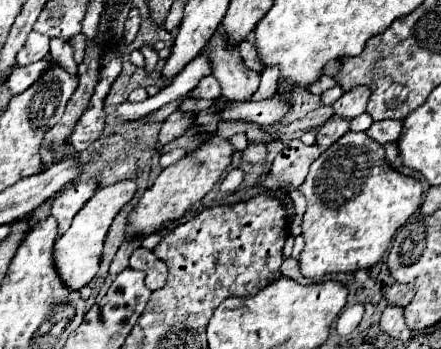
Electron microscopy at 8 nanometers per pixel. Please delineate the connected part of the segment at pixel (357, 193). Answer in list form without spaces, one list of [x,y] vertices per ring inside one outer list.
[[[347,132],[325,152],[321,152],[321,156],[311,164],[305,184],[299,190],[307,198],[307,210],[303,216],[305,248],[299,258],[299,266],[301,274],[313,280],[331,272],[355,272],[359,268],[371,268],[377,264],[393,240],[397,228],[403,226],[407,218],[419,208],[423,194],[415,176],[405,176],[387,164],[383,146],[371,140],[367,132]]]

